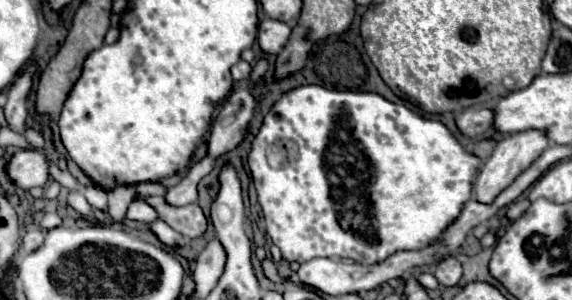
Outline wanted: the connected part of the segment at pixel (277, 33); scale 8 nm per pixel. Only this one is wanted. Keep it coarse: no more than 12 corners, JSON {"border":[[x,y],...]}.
{"border":[[276,19],[258,27],[258,45],[278,55],[290,37],[290,27]]}

